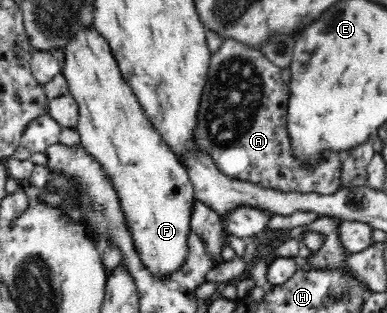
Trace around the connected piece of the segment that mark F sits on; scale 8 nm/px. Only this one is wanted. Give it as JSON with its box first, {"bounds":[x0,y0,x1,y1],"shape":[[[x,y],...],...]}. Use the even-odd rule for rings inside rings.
{"bounds":[62,27,197,277],"shape":[[[95,27],[79,29],[62,51],[65,55],[62,73],[68,82],[68,93],[78,104],[79,116],[75,127],[80,144],[99,161],[111,179],[125,213],[133,245],[139,251],[143,265],[157,277],[178,271],[187,258],[190,214],[197,199],[186,168],[147,118],[134,91],[123,78],[107,39]]]}

